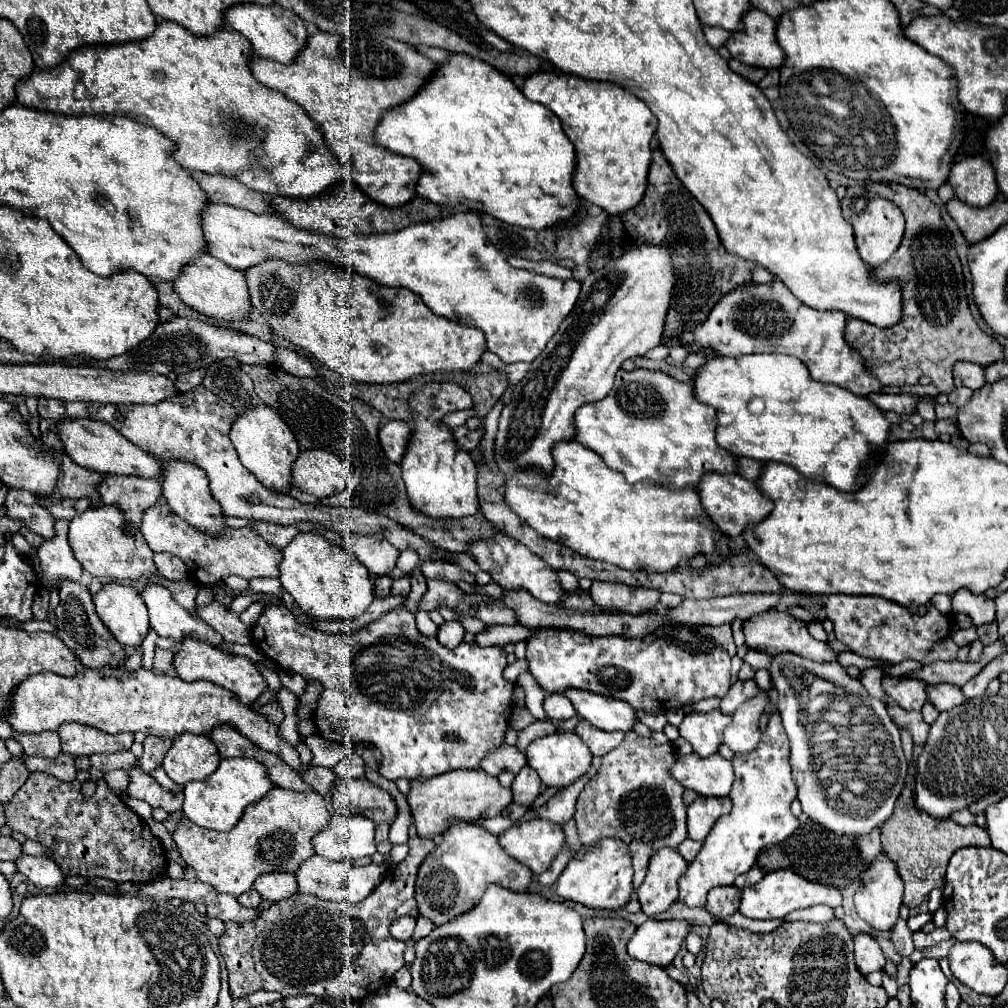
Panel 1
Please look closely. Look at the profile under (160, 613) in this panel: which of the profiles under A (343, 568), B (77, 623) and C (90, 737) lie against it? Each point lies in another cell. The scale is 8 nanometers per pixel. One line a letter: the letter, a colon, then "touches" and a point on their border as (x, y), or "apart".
A: apart
B: apart
C: apart

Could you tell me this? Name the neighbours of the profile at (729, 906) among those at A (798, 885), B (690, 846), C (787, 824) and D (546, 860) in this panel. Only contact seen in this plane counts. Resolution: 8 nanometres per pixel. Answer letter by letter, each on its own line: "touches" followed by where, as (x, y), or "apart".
A: touches (740, 900)
B: apart
C: touches (715, 887)
D: apart

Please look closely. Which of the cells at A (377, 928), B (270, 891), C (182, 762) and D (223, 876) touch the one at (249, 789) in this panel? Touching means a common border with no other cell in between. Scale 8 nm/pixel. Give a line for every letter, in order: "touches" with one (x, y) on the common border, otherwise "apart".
A: apart
B: apart
C: touches (205, 777)
D: touches (235, 823)

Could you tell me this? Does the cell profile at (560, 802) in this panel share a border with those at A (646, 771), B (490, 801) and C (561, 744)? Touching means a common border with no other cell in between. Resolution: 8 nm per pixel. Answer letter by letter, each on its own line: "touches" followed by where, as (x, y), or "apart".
A: touches (579, 795)
B: apart
C: touches (574, 782)

